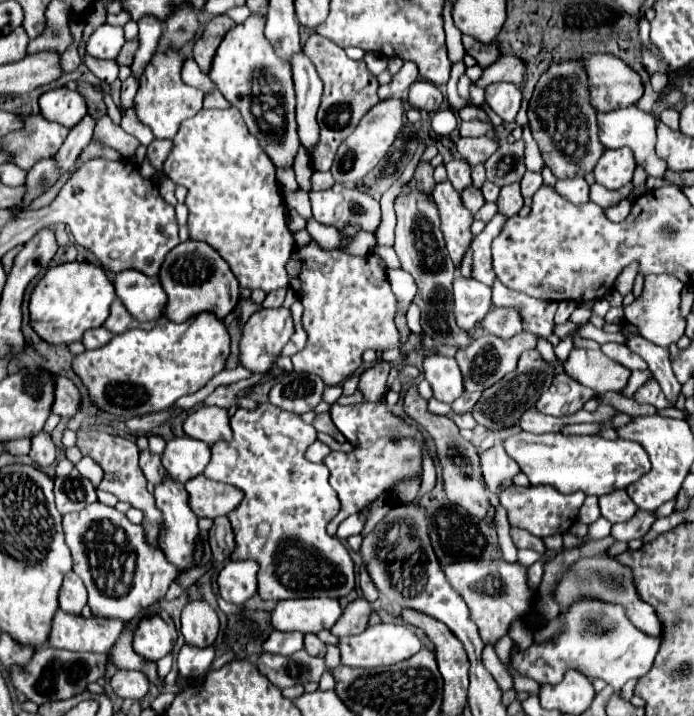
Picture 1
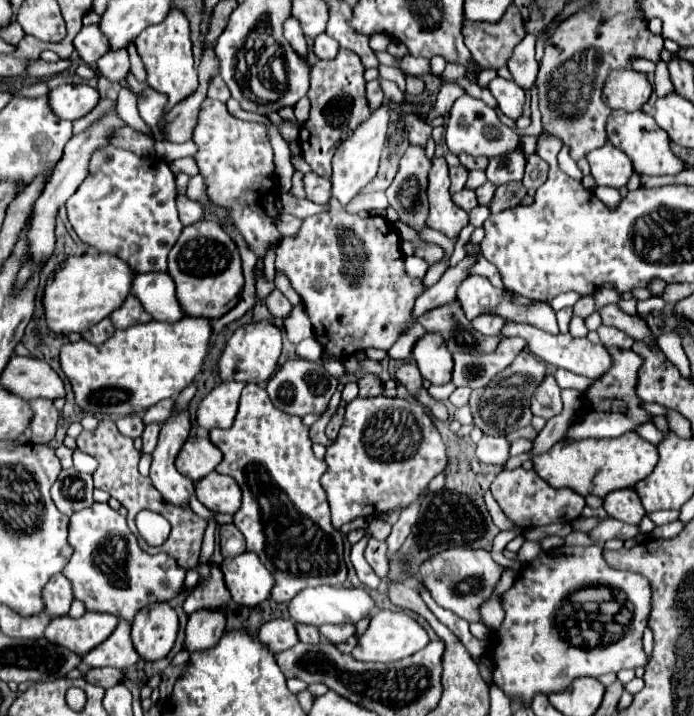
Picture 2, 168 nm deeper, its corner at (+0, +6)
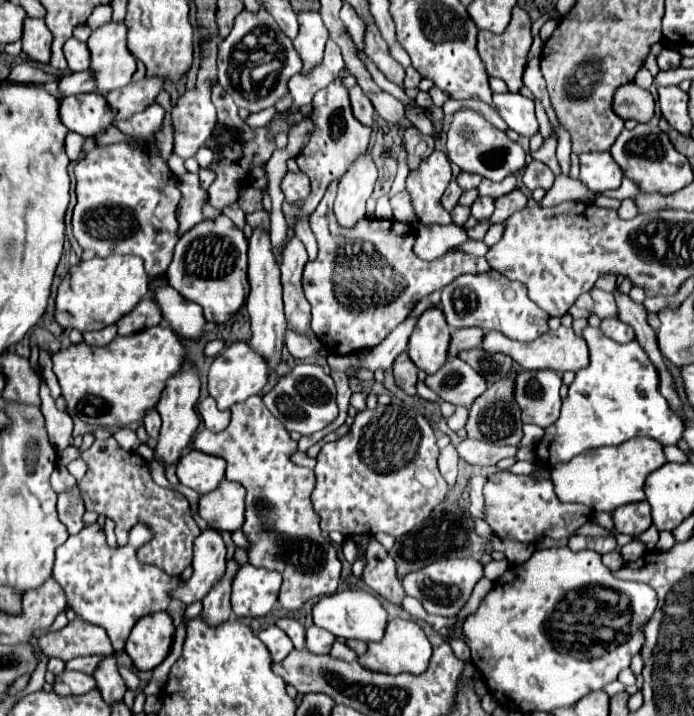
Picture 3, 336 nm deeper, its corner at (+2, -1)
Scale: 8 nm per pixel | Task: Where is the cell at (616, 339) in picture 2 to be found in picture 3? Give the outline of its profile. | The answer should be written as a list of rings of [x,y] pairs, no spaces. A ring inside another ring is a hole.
[[[616,317],[616,319],[602,319],[600,327],[602,327],[604,335],[608,335],[610,339],[614,339],[616,343],[634,341],[634,331],[632,331],[632,327],[628,327],[628,323],[620,321],[618,317]]]

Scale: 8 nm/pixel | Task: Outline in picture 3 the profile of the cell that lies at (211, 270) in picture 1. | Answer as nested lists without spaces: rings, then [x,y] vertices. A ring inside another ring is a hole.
[[[224,213],[194,225],[176,245],[174,259],[166,271],[168,283],[188,301],[204,309],[204,317],[212,323],[226,323],[246,303],[248,285],[248,239]]]

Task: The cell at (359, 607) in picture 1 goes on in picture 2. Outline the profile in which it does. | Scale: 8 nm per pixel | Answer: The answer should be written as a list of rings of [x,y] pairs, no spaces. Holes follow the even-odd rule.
[[[324,624],[320,626],[320,634],[328,638],[330,642],[342,642],[356,634],[356,626],[354,624]]]

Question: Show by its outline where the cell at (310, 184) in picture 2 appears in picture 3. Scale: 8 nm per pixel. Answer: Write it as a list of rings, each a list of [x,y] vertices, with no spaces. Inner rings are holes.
[[[296,171],[296,173],[286,173],[282,177],[282,183],[280,183],[280,189],[284,193],[284,199],[288,203],[294,203],[294,201],[300,201],[304,199],[308,193],[310,193],[310,179],[302,173],[302,171]]]

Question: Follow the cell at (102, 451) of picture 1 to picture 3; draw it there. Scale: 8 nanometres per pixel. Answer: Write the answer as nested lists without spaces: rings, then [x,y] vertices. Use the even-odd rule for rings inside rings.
[[[114,437],[94,441],[94,445],[82,453],[82,459],[88,465],[88,471],[78,483],[78,489],[86,503],[86,511],[94,511],[116,523],[114,533],[118,537],[118,545],[128,543],[128,533],[134,525],[148,525],[154,537],[136,551],[136,557],[140,563],[156,565],[168,575],[180,575],[192,563],[192,543],[200,535],[186,497],[172,489],[158,487],[152,481],[148,461],[118,447]]]

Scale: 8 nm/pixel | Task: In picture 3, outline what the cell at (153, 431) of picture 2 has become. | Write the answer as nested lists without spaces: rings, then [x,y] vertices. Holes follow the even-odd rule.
[[[152,407],[152,411],[148,411],[148,415],[144,415],[144,427],[148,431],[148,435],[152,439],[158,437],[158,431],[160,431],[160,415],[156,411],[156,407]]]

